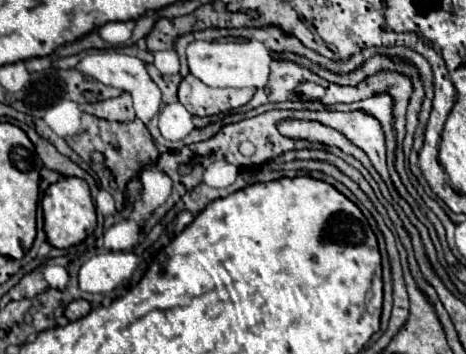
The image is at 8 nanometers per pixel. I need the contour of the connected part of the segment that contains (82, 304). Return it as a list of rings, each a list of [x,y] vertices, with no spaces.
[[[85,299],[71,301],[71,303],[67,305],[67,309],[65,309],[65,317],[67,317],[69,321],[77,321],[77,319],[81,319],[83,315],[87,315],[89,309],[91,309],[91,305],[89,305]]]

